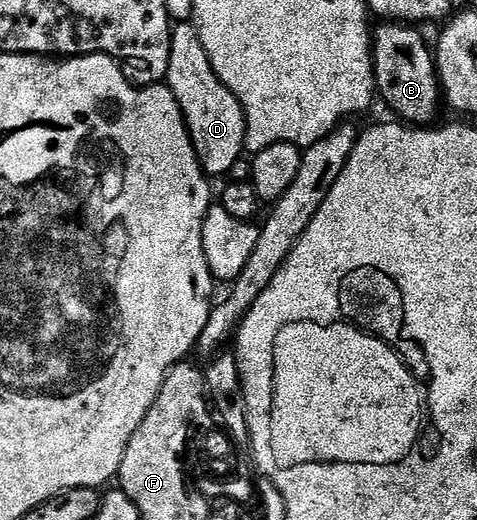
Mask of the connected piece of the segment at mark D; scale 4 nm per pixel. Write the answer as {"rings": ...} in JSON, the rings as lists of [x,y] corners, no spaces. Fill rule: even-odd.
{"rings":[[[178,22],[173,25],[164,80],[180,106],[182,117],[186,119],[186,129],[190,131],[190,140],[194,143],[194,152],[203,172],[210,178],[225,177],[233,164],[244,156],[245,114],[232,90],[228,90],[228,86],[224,86],[212,70],[212,62],[208,62],[208,54],[193,23]]]}

